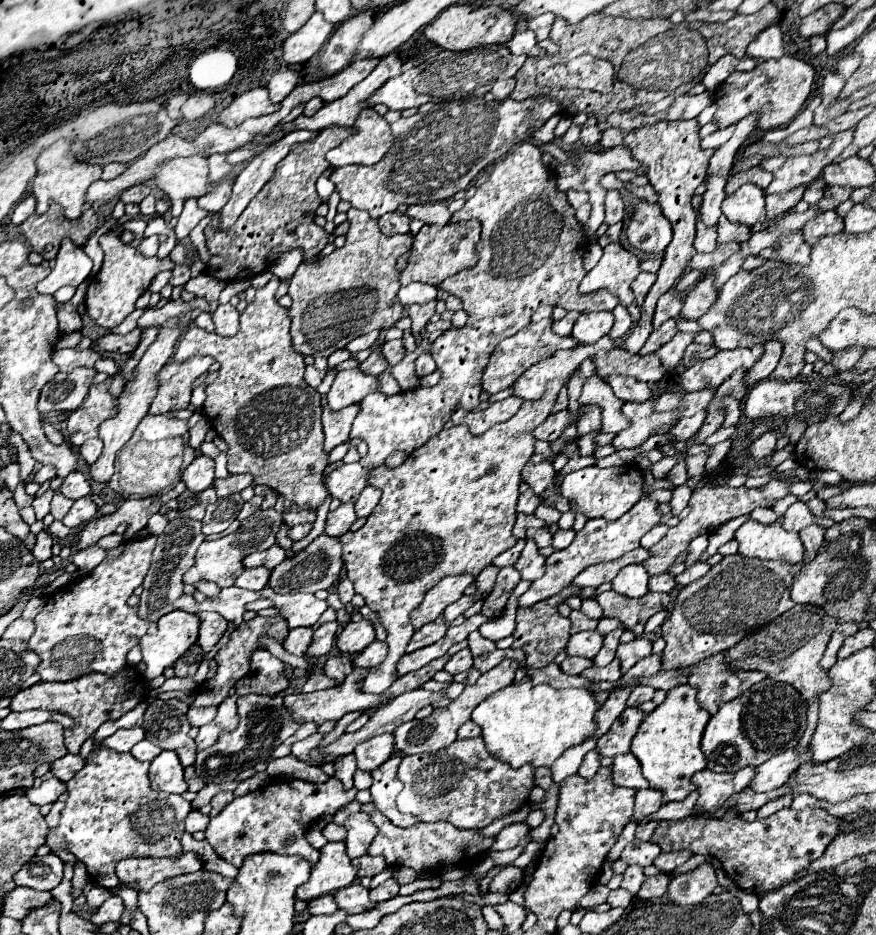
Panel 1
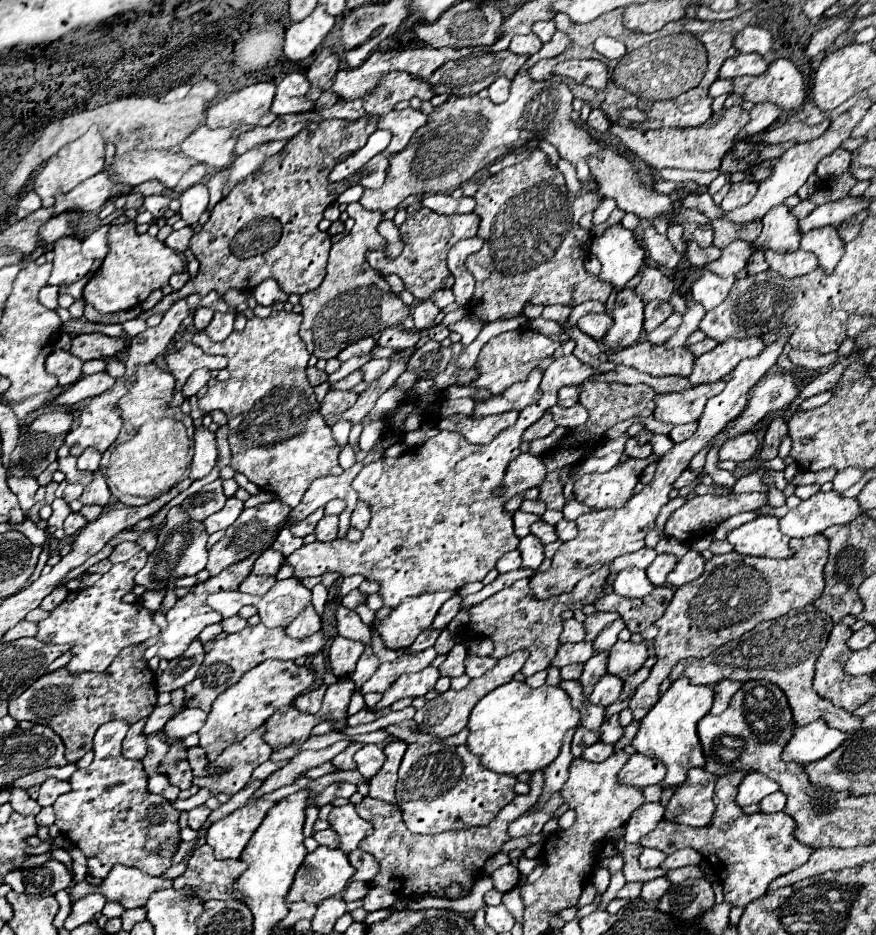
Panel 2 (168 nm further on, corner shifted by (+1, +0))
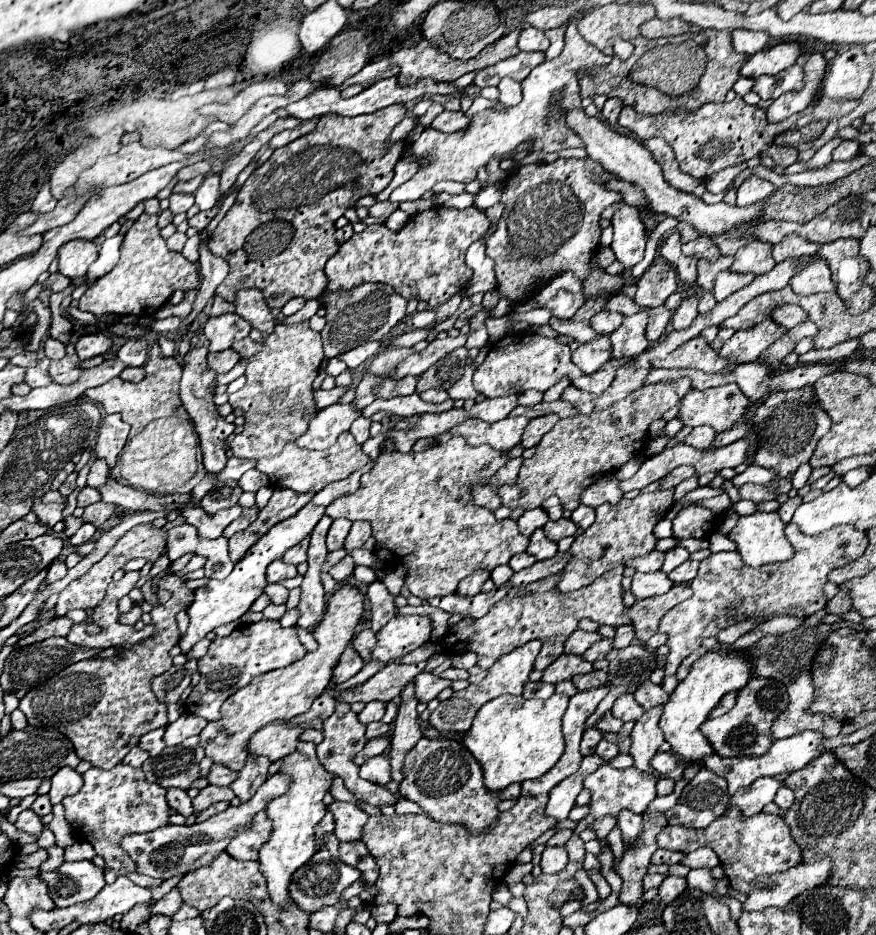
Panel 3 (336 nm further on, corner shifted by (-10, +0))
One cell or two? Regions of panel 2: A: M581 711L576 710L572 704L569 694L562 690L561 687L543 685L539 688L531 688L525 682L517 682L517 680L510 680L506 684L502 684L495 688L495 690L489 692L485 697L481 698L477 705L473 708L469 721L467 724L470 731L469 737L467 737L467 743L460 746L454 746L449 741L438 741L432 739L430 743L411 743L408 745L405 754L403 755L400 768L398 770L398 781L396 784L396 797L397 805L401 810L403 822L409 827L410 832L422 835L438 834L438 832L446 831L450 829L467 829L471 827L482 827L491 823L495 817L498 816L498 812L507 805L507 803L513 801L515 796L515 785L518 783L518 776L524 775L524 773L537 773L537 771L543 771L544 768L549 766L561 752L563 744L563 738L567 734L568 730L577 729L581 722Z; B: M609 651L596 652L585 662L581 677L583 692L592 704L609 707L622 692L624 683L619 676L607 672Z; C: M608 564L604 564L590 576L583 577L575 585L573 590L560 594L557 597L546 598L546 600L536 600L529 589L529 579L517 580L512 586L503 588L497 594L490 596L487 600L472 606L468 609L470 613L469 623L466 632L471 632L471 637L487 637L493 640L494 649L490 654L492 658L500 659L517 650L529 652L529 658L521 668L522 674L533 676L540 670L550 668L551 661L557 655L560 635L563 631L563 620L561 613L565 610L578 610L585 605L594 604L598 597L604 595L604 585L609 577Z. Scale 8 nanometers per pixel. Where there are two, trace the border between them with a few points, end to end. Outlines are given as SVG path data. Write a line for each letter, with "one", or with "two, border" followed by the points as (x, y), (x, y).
A: two, border (466, 744), (479, 757), (480, 762), (489, 769), (497, 772), (513, 773), (517, 777)
B: two, border (607, 672), (593, 685), (587, 696)
C: one

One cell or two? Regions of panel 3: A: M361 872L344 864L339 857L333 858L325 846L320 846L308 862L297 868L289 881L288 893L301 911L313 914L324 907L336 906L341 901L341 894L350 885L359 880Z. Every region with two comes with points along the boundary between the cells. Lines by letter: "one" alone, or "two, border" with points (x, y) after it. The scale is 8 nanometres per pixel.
A: one

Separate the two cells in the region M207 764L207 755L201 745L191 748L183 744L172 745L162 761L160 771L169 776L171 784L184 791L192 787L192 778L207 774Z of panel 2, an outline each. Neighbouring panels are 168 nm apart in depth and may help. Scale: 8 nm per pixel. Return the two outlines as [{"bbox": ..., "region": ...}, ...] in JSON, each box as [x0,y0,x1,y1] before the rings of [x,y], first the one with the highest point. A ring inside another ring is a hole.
[{"bbox":[160,744,194,791],"region":[[[183,744],[169,747],[169,752],[160,766],[160,771],[169,776],[171,784],[183,791],[192,787],[192,778],[194,778],[186,760],[185,749]]]},{"bbox":[185,745,208,777],"region":[[[201,745],[187,747],[185,749],[186,760],[191,768],[194,777],[201,777],[207,774],[205,767],[208,764],[208,759],[205,750]]]}]

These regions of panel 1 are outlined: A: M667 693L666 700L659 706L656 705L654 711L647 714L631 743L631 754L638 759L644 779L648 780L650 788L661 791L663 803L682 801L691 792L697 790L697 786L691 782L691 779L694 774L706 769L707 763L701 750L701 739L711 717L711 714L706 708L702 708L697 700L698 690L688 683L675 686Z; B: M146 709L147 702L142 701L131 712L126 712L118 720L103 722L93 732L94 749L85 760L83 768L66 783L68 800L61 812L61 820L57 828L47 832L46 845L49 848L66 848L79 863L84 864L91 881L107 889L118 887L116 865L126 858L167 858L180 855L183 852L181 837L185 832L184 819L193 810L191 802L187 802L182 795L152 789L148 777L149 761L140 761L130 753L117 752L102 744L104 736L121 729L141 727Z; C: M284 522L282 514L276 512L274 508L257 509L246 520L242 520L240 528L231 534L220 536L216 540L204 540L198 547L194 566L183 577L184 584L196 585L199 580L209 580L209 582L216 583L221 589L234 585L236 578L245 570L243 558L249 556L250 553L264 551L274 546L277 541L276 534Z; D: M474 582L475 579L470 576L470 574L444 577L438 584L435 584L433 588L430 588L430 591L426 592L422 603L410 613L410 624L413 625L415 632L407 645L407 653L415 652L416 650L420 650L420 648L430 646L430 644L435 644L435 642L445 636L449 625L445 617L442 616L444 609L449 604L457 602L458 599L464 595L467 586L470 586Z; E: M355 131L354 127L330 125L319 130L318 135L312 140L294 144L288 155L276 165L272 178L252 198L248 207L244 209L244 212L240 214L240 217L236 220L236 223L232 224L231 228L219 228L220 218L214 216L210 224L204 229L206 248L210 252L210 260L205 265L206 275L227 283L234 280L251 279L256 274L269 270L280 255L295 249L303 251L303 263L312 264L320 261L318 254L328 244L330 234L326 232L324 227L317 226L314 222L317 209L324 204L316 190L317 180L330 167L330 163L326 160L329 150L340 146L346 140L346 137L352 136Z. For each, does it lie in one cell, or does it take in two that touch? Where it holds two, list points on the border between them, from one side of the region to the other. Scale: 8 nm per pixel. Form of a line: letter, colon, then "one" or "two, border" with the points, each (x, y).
A: one
B: one
C: one
D: two, border (441, 615), (428, 624), (415, 631)
E: one

